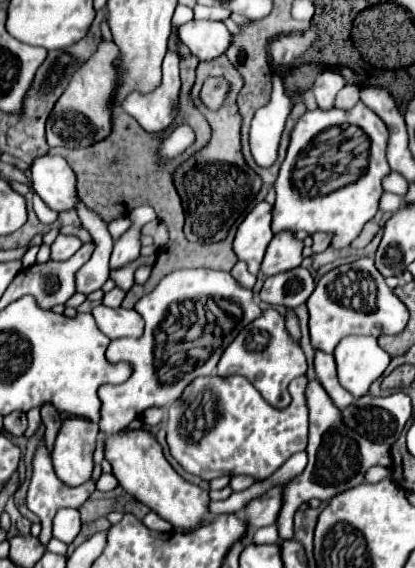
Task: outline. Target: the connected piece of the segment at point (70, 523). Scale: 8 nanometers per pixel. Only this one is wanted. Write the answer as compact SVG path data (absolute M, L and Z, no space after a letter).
M62 508L58 510L56 518L54 518L54 538L66 544L70 544L78 532L80 532L80 514L74 508Z

